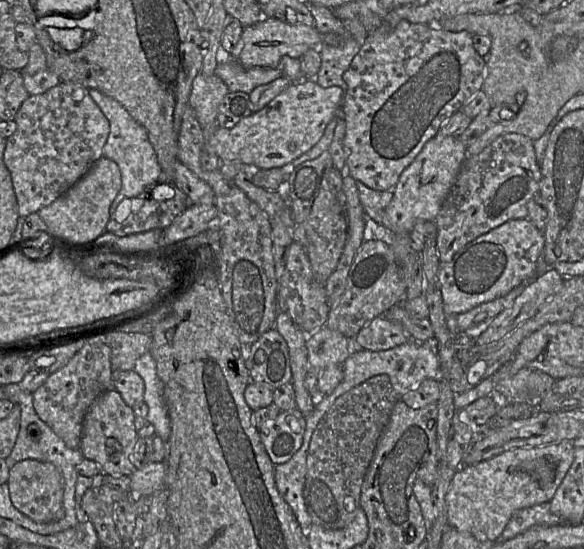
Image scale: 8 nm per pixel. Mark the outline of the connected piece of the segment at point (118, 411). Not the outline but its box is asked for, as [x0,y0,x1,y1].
[80,388,138,475]

